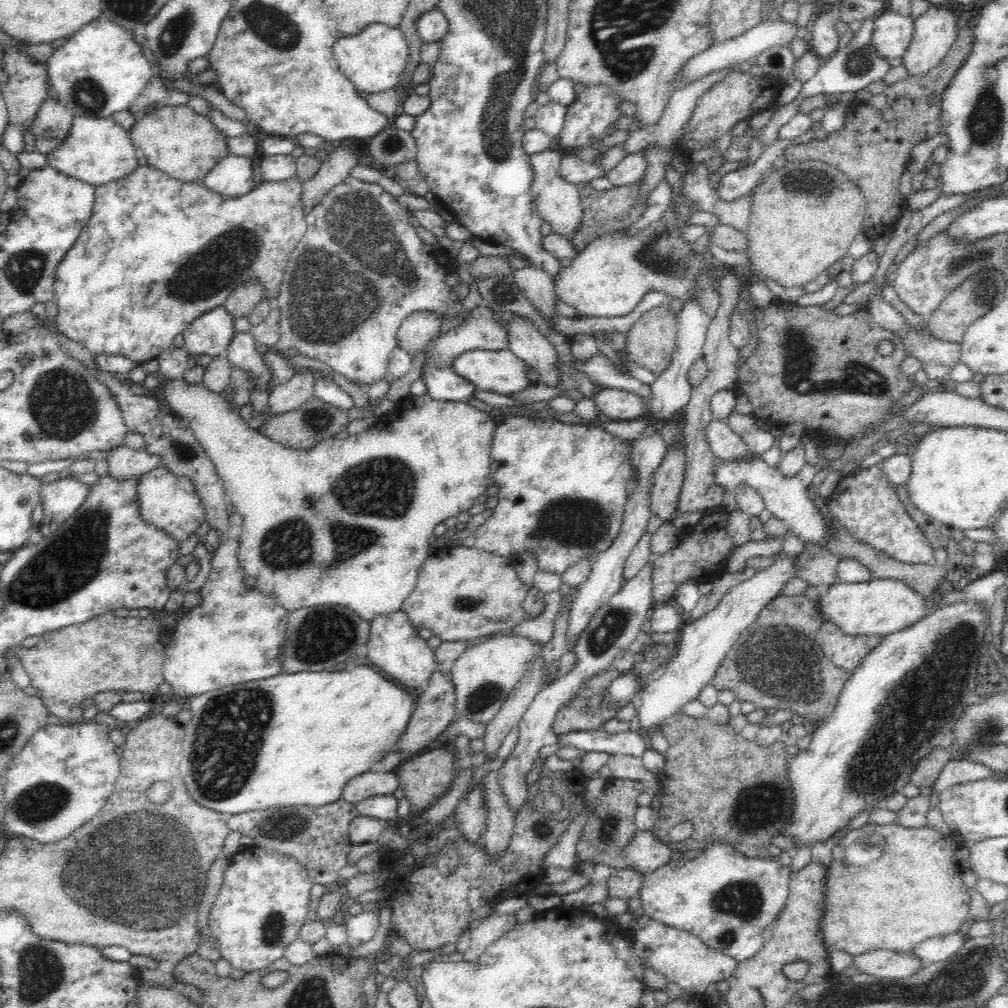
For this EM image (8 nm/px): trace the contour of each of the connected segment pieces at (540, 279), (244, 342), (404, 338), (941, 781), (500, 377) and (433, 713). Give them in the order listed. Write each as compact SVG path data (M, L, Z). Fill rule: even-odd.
M528 262L524 268L516 270L512 274L515 284L522 290L524 296L539 310L539 313L548 321L554 318L556 310L556 293L554 293L553 279L538 268L538 266Z
M236 331L224 356L229 358L232 365L242 369L247 378L254 378L262 390L268 390L272 375L263 355L256 351L255 344L252 334Z
M413 312L398 328L397 347L413 358L438 335L440 325L440 317L434 313Z
M952 758L940 770L938 778L930 788L924 790L924 798L939 796L939 794L958 783L980 780L994 776L994 771L991 771L986 766L970 762L966 759Z
M509 349L503 350L468 350L458 354L449 365L459 377L470 381L475 389L492 391L501 395L520 392L529 385L526 377L526 363L518 359Z
M435 670L432 673L430 682L416 702L414 712L412 712L411 718L407 723L407 728L397 743L397 749L402 758L424 752L429 744L435 740L436 736L446 731L447 727L453 722L457 713L457 697L452 678L449 680L448 675L448 673L440 670Z

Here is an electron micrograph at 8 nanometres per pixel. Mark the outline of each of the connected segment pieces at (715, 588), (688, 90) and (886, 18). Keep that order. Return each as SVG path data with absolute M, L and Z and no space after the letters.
M746 567L733 573L724 571L718 579L705 588L700 600L697 602L696 608L685 619L693 620L702 618L702 616L708 614L708 612L718 606L718 603L730 588L736 586L740 581L744 582L744 580L748 580L750 576L752 576L752 572L746 570Z
M737 66L736 68L726 69L725 71L710 73L708 76L698 79L692 84L686 85L685 87L678 87L671 94L668 104L656 124L644 127L643 129L639 128L634 130L627 136L626 140L622 143L623 150L626 155L640 151L644 146L648 146L648 144L657 144L658 146L661 146L662 150L673 150L674 142L682 136L682 126L686 126L686 122L690 120L692 110L694 110L694 105L698 98L700 98L700 96L702 96L710 86L714 86L714 82L724 80L724 76L726 76L726 74L735 71L737 71Z
M884 11L874 18L870 44L886 61L902 57L914 32L914 18Z

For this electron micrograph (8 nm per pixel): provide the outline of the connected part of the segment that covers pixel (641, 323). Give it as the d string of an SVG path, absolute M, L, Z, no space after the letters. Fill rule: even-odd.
M668 302L642 314L626 332L625 349L630 360L634 360L636 364L648 368L655 375L659 375L670 364L676 347L676 313L668 307Z

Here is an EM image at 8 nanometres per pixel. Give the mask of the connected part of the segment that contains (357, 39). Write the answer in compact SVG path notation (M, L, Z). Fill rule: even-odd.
M373 22L352 36L342 36L333 44L333 53L340 71L359 92L379 93L395 87L401 82L401 76L409 59L409 46L398 27L382 26Z

